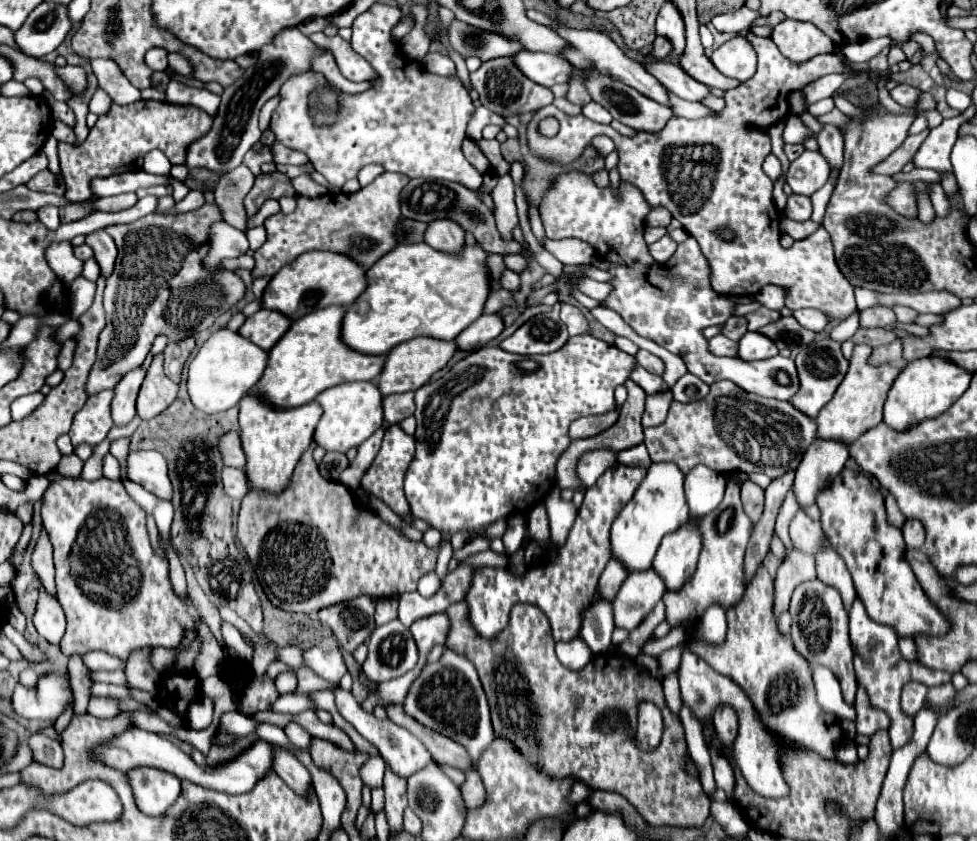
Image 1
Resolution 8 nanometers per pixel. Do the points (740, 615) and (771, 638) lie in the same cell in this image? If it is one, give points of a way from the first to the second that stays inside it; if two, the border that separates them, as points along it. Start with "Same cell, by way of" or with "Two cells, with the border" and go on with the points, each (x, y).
Same cell, by way of (753, 633)

